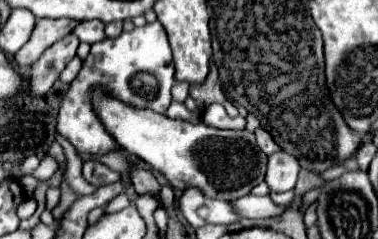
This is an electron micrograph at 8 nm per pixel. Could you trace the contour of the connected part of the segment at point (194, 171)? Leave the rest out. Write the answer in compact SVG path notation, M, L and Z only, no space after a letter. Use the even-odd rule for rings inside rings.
M94 89L92 103L104 127L116 137L120 147L160 171L178 191L196 187L206 193L206 197L234 201L248 195L264 181L266 155L258 149L252 131L224 131L204 123L170 119L150 109L122 105L112 97L106 97L100 89Z

